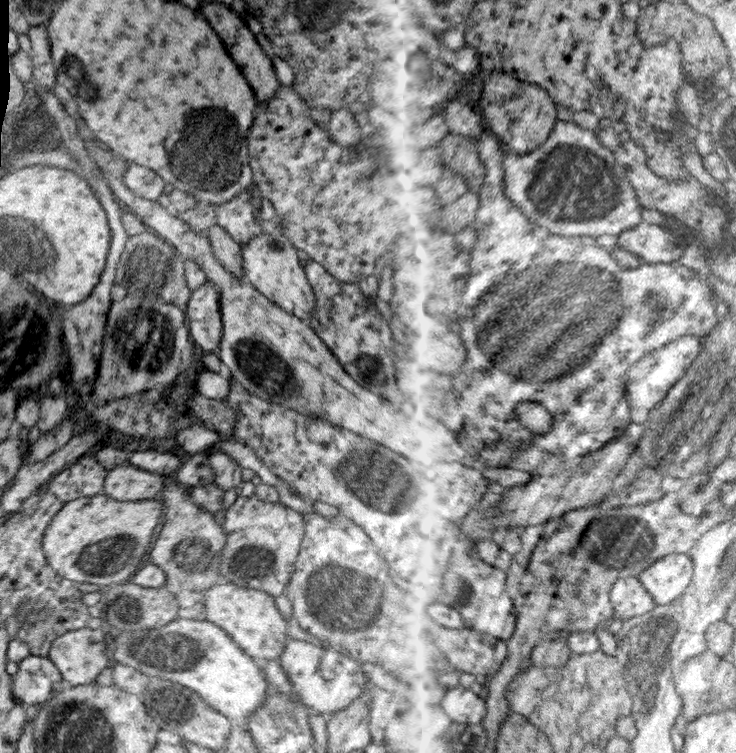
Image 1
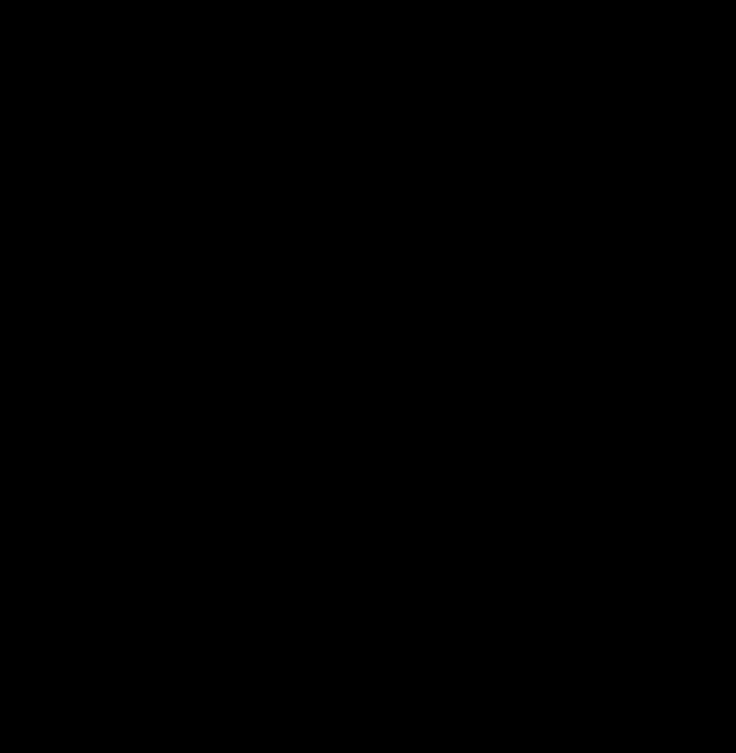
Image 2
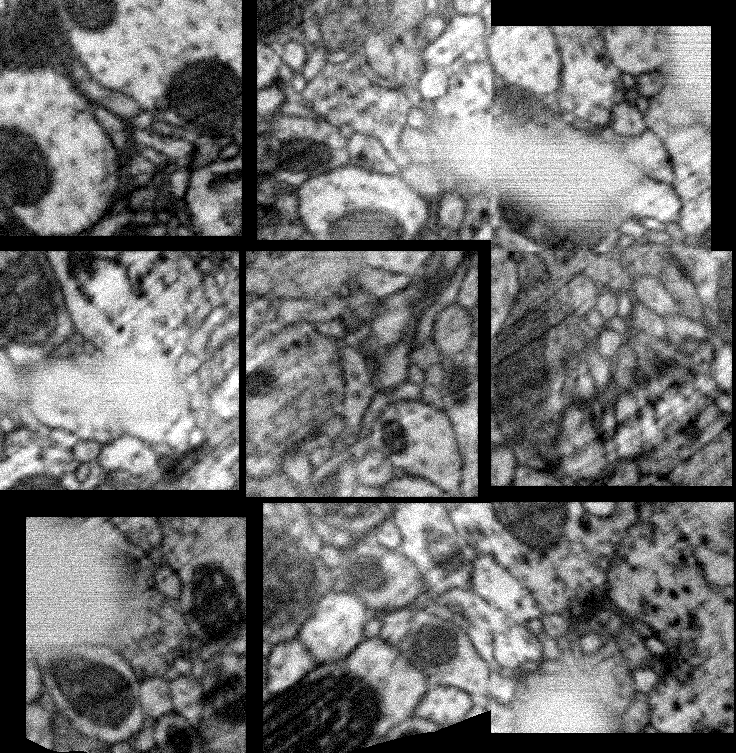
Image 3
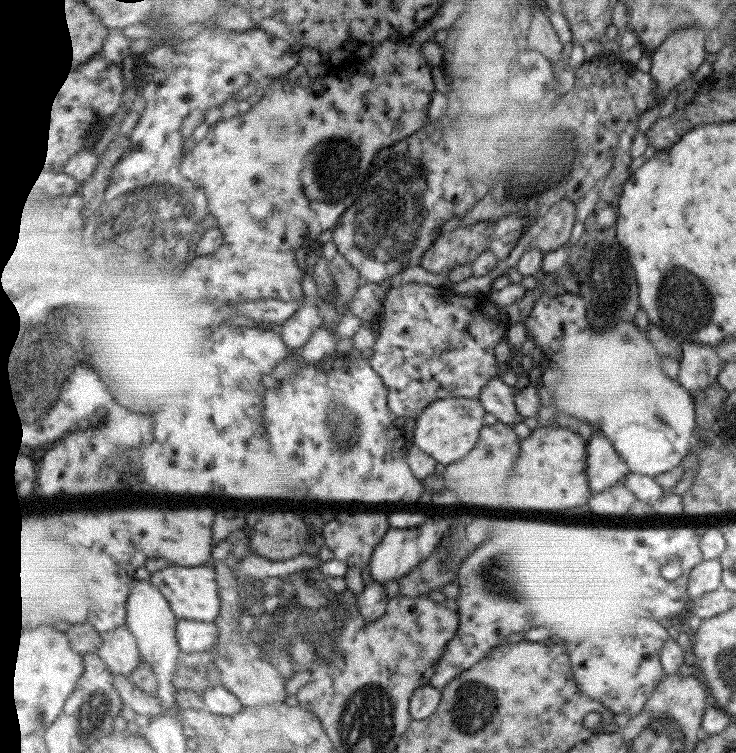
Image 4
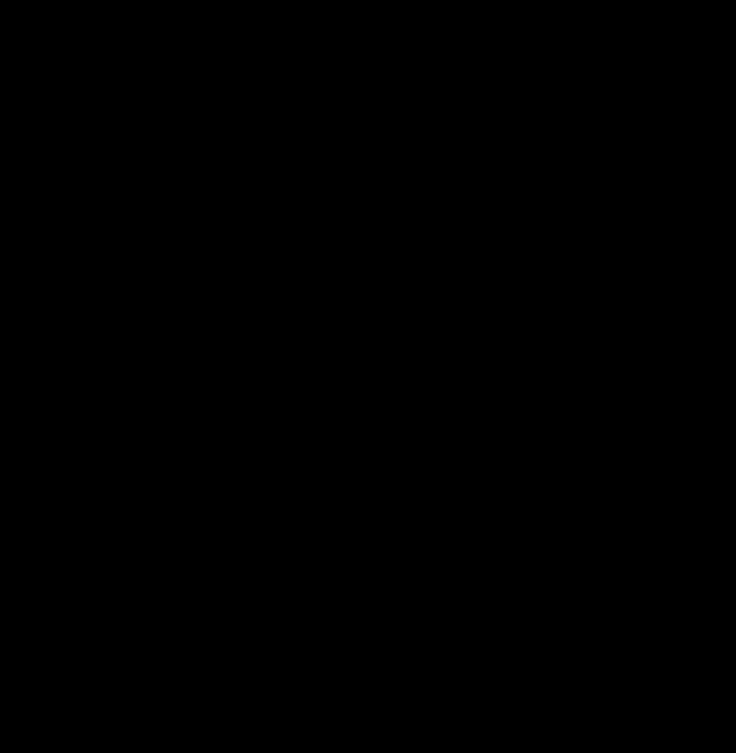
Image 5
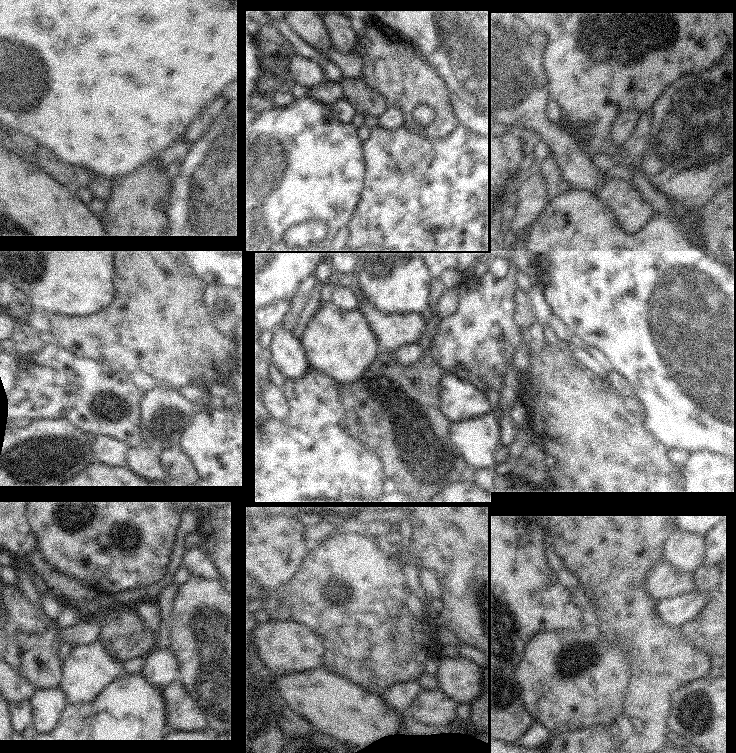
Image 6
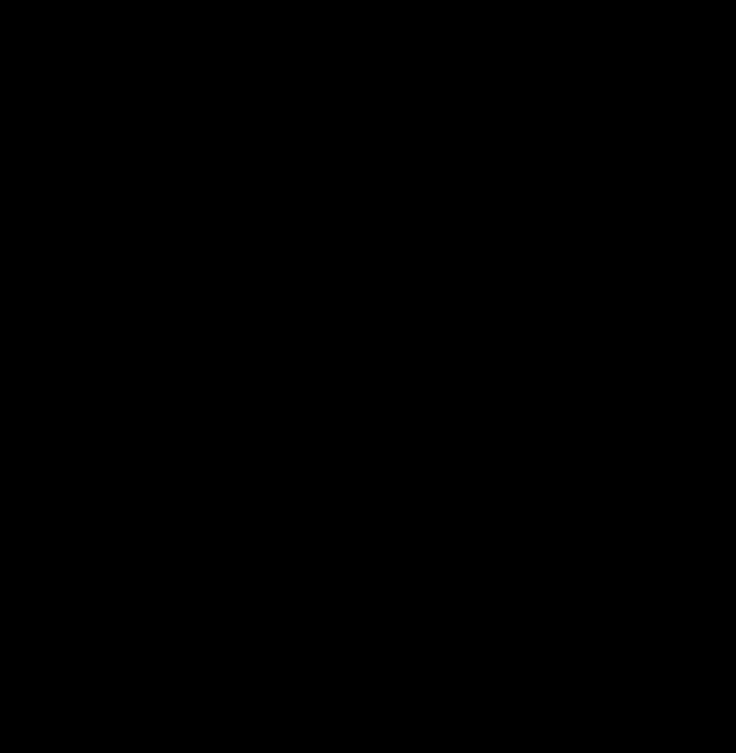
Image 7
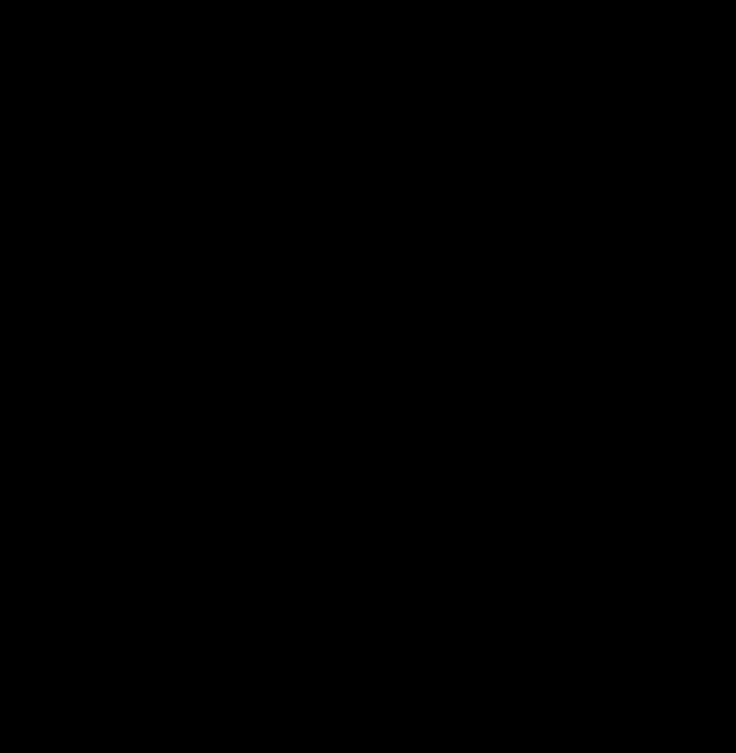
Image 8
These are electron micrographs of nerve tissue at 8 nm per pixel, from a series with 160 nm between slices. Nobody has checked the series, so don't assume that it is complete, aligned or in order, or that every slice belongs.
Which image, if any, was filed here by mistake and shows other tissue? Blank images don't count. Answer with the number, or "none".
none

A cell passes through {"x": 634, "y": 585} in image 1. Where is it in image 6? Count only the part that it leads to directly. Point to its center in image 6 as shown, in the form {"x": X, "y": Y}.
{"x": 685, "y": 551}

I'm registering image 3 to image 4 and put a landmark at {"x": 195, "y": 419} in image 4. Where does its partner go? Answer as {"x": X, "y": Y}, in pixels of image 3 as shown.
{"x": 671, "y": 551}

